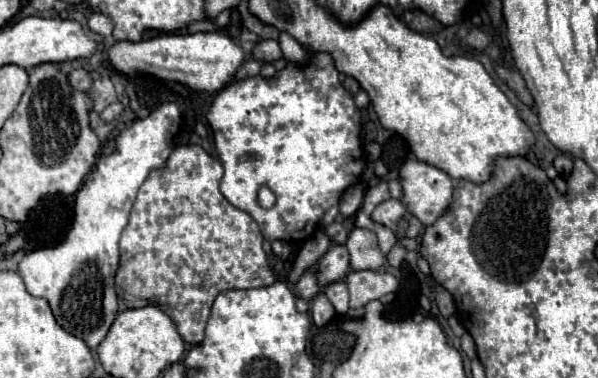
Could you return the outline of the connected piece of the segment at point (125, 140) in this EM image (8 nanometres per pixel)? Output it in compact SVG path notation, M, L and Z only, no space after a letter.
M161 103L149 117L135 119L123 129L115 139L115 151L107 157L99 157L97 165L77 191L75 217L65 239L53 247L41 247L27 253L19 263L19 273L27 291L47 299L55 321L91 349L105 339L117 317L115 273L121 261L119 239L129 221L137 191L153 171L163 171L167 167L167 159L173 151L169 143L173 119L169 115L179 115L177 105Z

